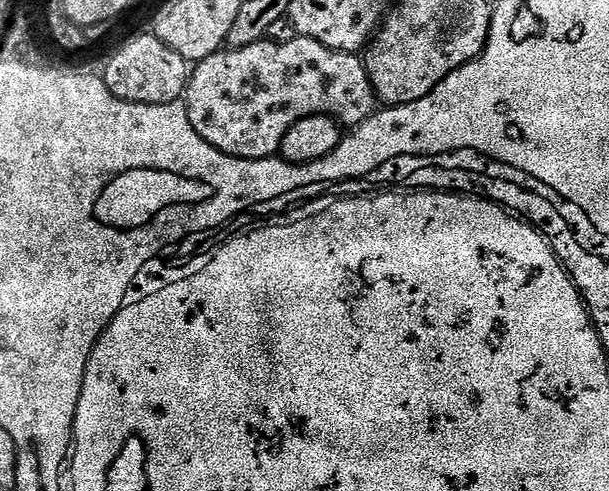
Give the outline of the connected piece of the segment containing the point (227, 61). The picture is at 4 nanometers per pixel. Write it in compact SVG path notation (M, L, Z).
M300 36L292 42L258 41L249 47L227 47L209 55L190 70L185 104L193 131L197 131L205 143L217 147L217 151L225 155L250 161L276 156L289 127L306 117L323 113L335 118L340 126L358 127L377 113L375 88L371 86L364 58L325 47L317 43L317 39Z

